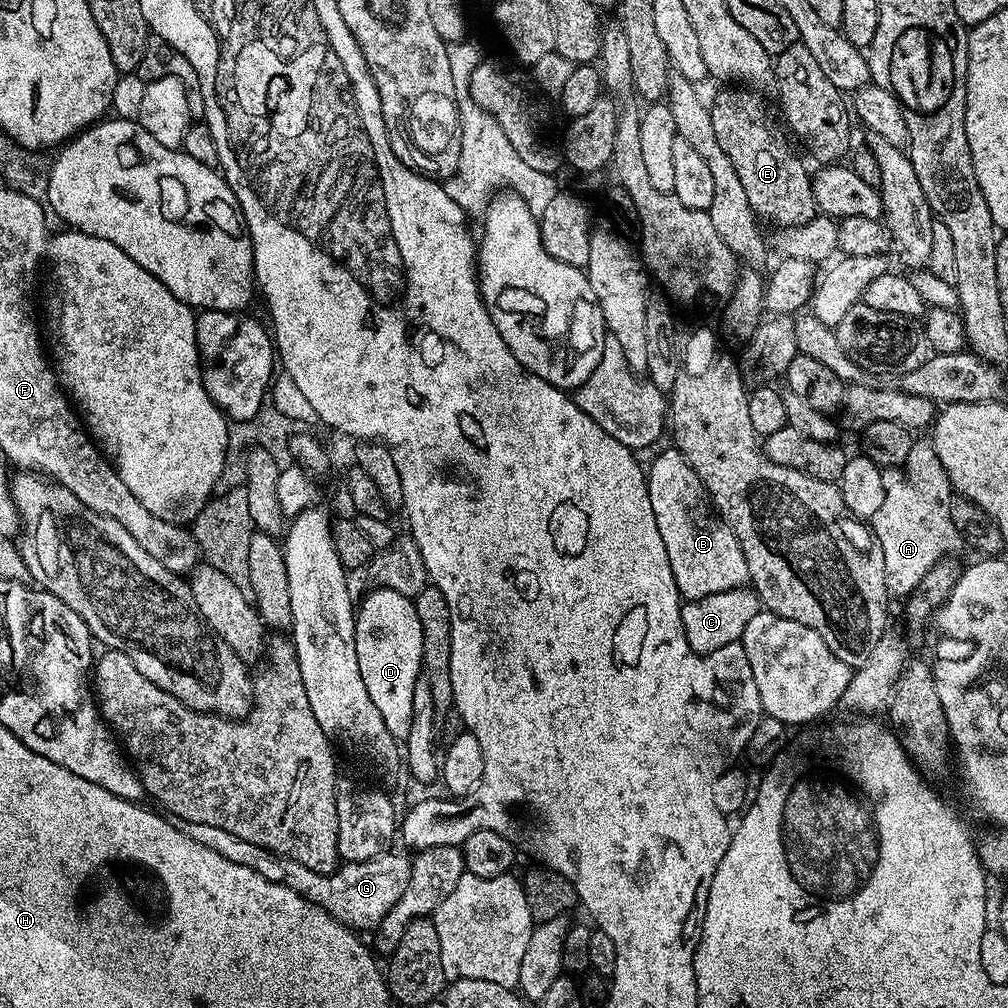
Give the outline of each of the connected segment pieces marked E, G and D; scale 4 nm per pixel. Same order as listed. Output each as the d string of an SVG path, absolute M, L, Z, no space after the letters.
M752 90L740 91L744 92L718 93L716 101L711 101L710 107L714 135L722 145L722 150L726 150L726 158L730 158L734 170L738 170L738 179L742 181L742 187L746 190L746 198L750 198L750 206L761 221L769 220L770 223L777 224L776 228L780 230L800 228L803 224L809 224L818 214L810 171L808 172L807 166L776 137L776 132L768 121L768 112L764 109L763 102L756 97L759 95Z
M184 824L183 830L194 842L202 842L202 846L210 846L230 862L246 866L262 878L275 884L286 886L298 894L302 894L311 904L317 904L326 910L338 922L353 930L360 928L375 929L390 914L394 902L402 898L410 882L412 869L409 857L399 856L393 850L385 851L369 860L353 860L344 862L329 876L318 870L310 870L310 866L302 866L302 862L294 862L285 856L274 854L262 846L254 846L254 842L246 842L246 838L238 838L238 834L230 834L230 830L222 830L222 826L206 826L205 824Z
M381 586L372 589L363 600L359 601L356 612L356 653L358 654L358 670L362 670L362 682L366 682L366 694L370 694L374 706L378 706L378 714L386 722L386 730L403 742L406 734L410 734L410 722L414 714L414 682L422 675L422 622L418 622L418 614L413 597L404 596L395 587Z

